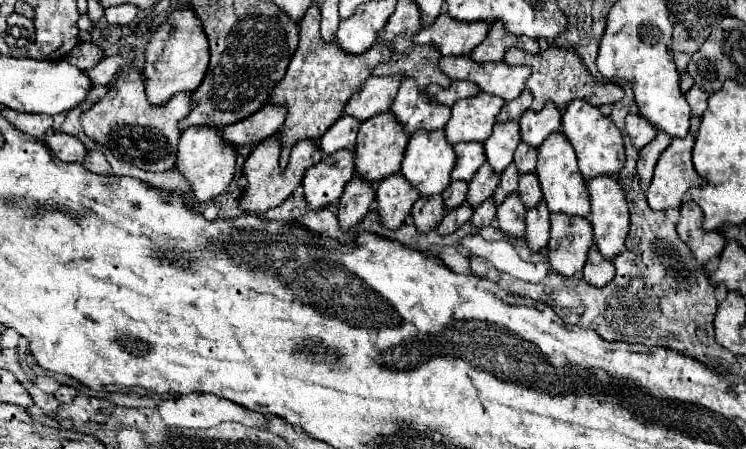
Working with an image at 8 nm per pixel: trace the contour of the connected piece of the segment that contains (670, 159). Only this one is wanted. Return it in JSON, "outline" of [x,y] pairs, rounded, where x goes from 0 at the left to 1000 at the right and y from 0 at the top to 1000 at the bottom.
{"outline":[[[922,298],[920,307],[903,307],[882,352],[874,410],[866,423],[874,468],[909,463],[922,419],[946,410],[946,401],[938,396],[928,370],[928,330],[928,298]]]}

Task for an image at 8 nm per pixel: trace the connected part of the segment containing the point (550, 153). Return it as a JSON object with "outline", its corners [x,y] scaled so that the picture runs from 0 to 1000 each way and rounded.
{"outline":[[[740,294],[737,307],[732,307],[727,325],[721,330],[718,388],[724,396],[729,445],[737,472],[753,472],[761,481],[788,481],[791,477],[791,432],[786,428],[786,405],[780,401],[780,388],[775,379],[769,330],[753,294]]]}

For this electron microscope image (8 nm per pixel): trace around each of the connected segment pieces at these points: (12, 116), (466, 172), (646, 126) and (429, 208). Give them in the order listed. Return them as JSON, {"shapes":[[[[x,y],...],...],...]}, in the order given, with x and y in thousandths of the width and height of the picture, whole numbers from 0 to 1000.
{"shapes":[[[[13,241],[3,245],[3,258],[16,272],[24,290],[32,298],[40,298],[46,307],[59,307],[64,290],[70,290],[70,263],[67,258],[35,258],[35,249],[19,249]]],[[[630,316],[630,321],[609,321],[611,334],[611,374],[606,383],[606,401],[622,401],[630,405],[633,392],[638,388],[638,379],[646,370],[646,361],[651,361],[649,347],[649,321],[641,316]]],[[[845,249],[839,258],[839,294],[855,334],[863,330],[869,316],[874,316],[877,303],[882,298],[882,290],[877,290],[877,281],[855,249]]],[[[563,437],[563,445],[552,463],[555,499],[563,517],[574,517],[592,494],[598,477],[598,459],[592,437]]]]}

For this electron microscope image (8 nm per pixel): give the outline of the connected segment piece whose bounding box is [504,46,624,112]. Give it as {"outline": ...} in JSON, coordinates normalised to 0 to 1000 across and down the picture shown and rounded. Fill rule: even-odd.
{"outline":[[[735,102],[727,120],[708,120],[702,111],[694,111],[694,107],[684,107],[676,125],[676,138],[684,143],[684,147],[694,147],[694,143],[705,143],[713,151],[713,165],[710,174],[705,178],[705,196],[716,209],[716,232],[713,232],[713,245],[721,249],[724,241],[729,241],[729,232],[735,223],[740,223],[751,245],[769,218],[780,218],[786,227],[791,227],[794,236],[807,236],[807,232],[826,232],[828,223],[834,223],[836,214],[836,200],[831,187],[826,183],[802,183],[786,151],[783,134],[772,120],[772,116],[764,116],[761,107],[751,107],[751,102]]]}

